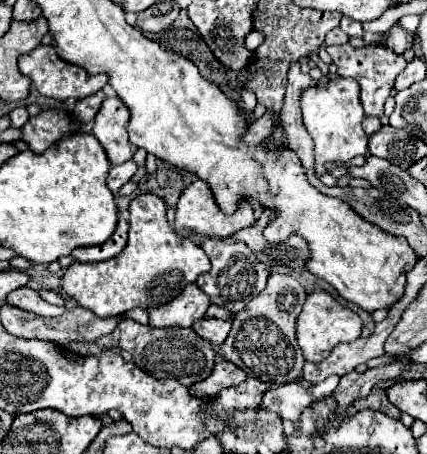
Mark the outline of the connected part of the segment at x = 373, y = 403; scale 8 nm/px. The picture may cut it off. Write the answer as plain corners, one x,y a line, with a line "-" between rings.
375,387
375,391
371,391
371,395
369,395
367,399
355,401
353,407
355,407
357,411
367,411
367,409
371,409
371,411
381,411
381,413
393,417
393,419
399,419
399,415
401,415
401,411
387,399
387,391
381,389
381,387

